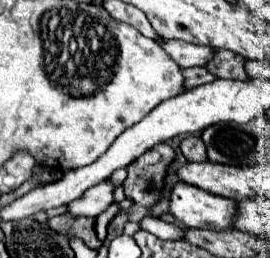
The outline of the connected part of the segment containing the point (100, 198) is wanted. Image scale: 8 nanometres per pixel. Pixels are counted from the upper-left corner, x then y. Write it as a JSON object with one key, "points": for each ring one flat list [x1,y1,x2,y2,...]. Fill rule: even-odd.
{"points":[[102,181,100,185,94,185,88,189,82,197,68,203,68,213,74,217,98,217,108,205,112,205,112,191,114,185,108,181]]}

